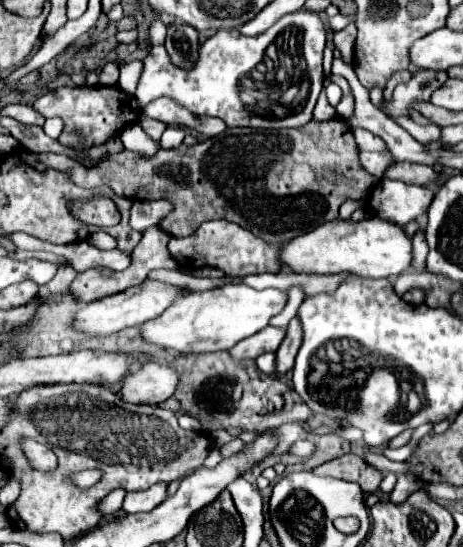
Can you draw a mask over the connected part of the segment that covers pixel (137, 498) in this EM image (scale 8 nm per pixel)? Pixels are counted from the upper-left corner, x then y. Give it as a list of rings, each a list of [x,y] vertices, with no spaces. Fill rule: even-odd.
[[[157,483],[147,491],[139,491],[139,493],[127,493],[125,501],[123,501],[123,509],[125,513],[143,513],[143,511],[153,511],[161,501],[165,501],[165,491],[167,485]]]

